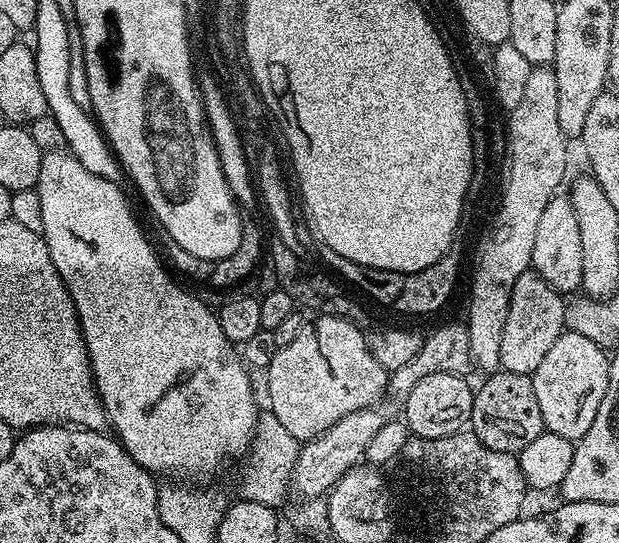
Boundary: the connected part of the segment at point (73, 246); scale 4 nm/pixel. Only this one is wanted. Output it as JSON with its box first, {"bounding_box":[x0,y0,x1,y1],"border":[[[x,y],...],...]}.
{"bounding_box":[36,149,260,481],"border":[[[66,149],[45,152],[40,161],[40,181],[36,188],[44,212],[44,229],[41,233],[46,239],[48,253],[52,253],[52,265],[56,265],[56,273],[60,273],[74,302],[78,324],[82,327],[82,339],[86,343],[86,352],[90,358],[90,371],[94,375],[94,387],[98,391],[98,396],[102,398],[102,407],[106,410],[109,426],[111,428],[114,426],[113,434],[122,444],[122,448],[132,457],[132,461],[139,463],[145,471],[155,477],[167,475],[170,478],[167,480],[170,481],[208,479],[221,469],[225,459],[234,459],[237,455],[245,456],[254,442],[260,406],[258,407],[257,401],[254,400],[254,387],[250,384],[249,375],[251,372],[236,350],[235,344],[229,343],[224,337],[215,308],[202,303],[194,291],[193,293],[185,291],[180,284],[170,280],[171,272],[164,266],[155,244],[151,240],[151,244],[146,240],[141,225],[134,220],[134,215],[130,212],[130,203],[126,200],[125,193],[116,184],[118,183],[114,179],[105,179],[84,169],[76,156]]]}

